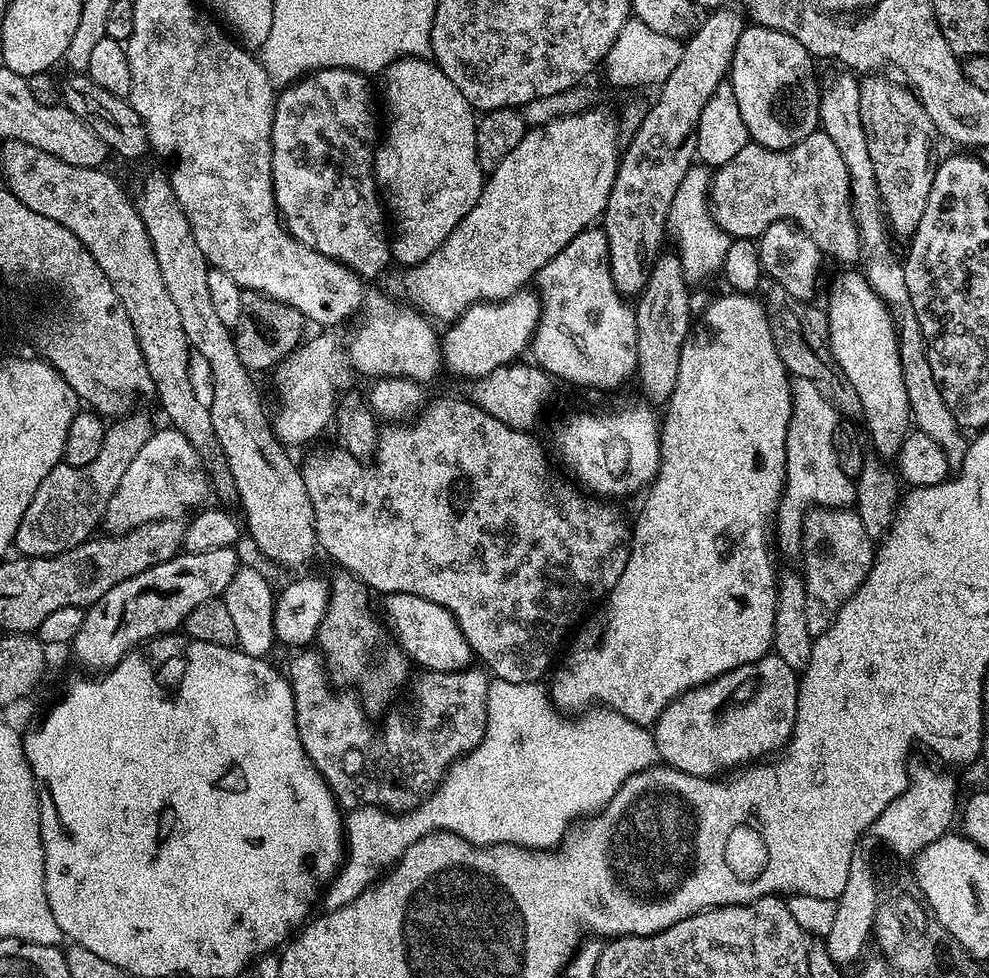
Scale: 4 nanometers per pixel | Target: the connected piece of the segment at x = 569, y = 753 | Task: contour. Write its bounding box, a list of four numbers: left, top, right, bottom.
[322,679,657,910]

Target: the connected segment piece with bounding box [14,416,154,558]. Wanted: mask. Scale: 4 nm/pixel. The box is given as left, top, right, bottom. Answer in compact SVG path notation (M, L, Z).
M128 416L117 424L109 423L104 429L104 445L98 450L98 458L90 466L82 466L71 473L69 480L60 480L59 467L50 470L42 478L42 486L34 490L26 514L16 531L14 548L21 557L57 556L74 546L84 544L93 535L95 528L101 527L104 511L110 498L126 474L126 466L134 462L134 454L152 437L154 425L144 416Z

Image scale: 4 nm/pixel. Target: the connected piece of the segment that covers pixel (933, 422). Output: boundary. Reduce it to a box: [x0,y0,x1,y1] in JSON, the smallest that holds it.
[899,342,970,470]

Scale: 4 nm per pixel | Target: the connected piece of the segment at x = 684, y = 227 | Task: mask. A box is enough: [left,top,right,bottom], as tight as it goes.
[667,166,730,282]

